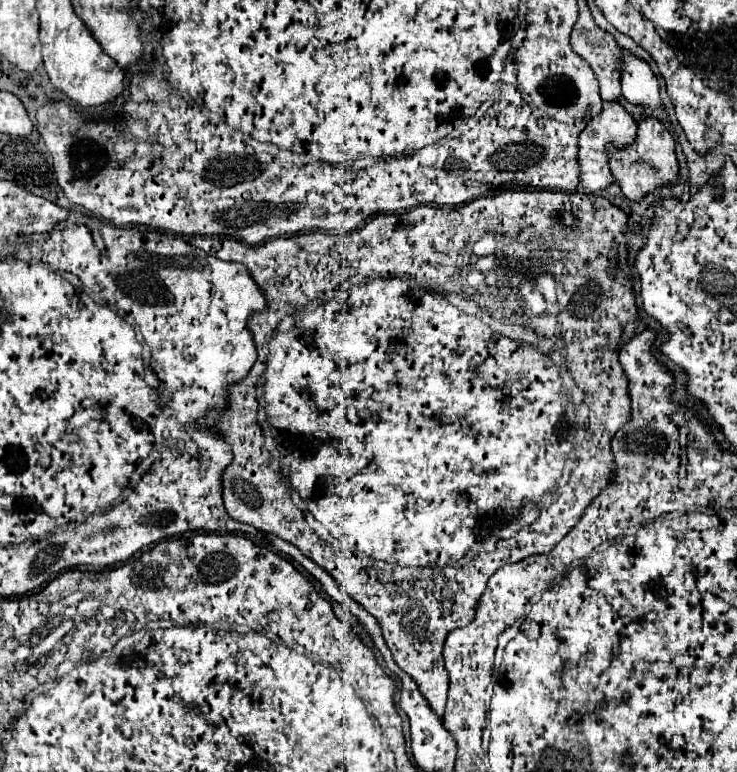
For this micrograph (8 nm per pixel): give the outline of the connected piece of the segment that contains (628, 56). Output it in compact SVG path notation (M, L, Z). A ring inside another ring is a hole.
M621 50L623 54L623 98L635 106L643 108L663 108L663 102L659 98L659 80L651 72L649 64L635 58L631 52Z

